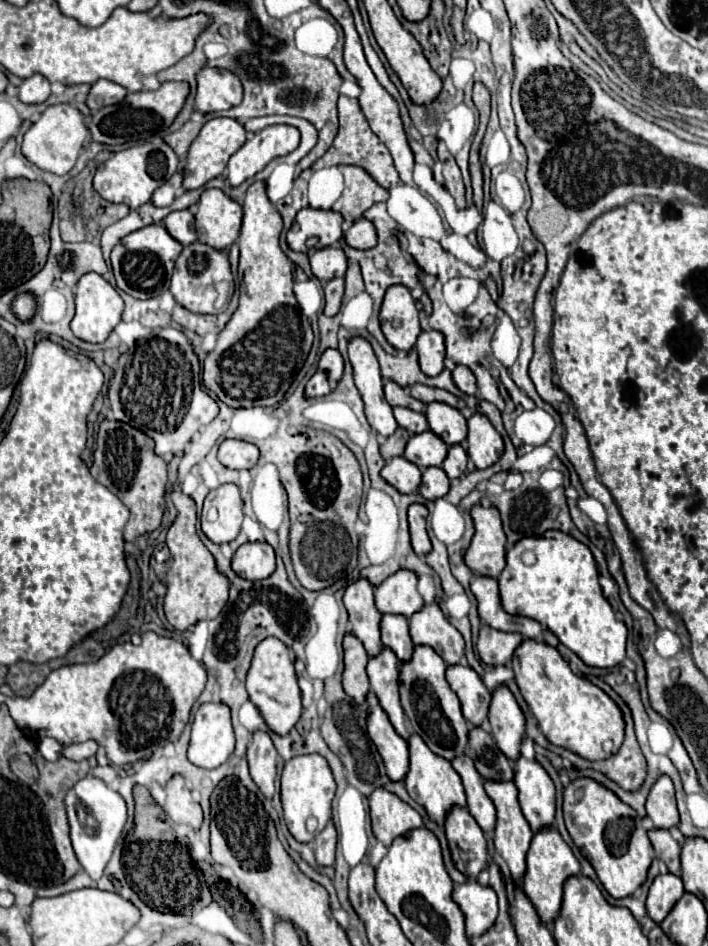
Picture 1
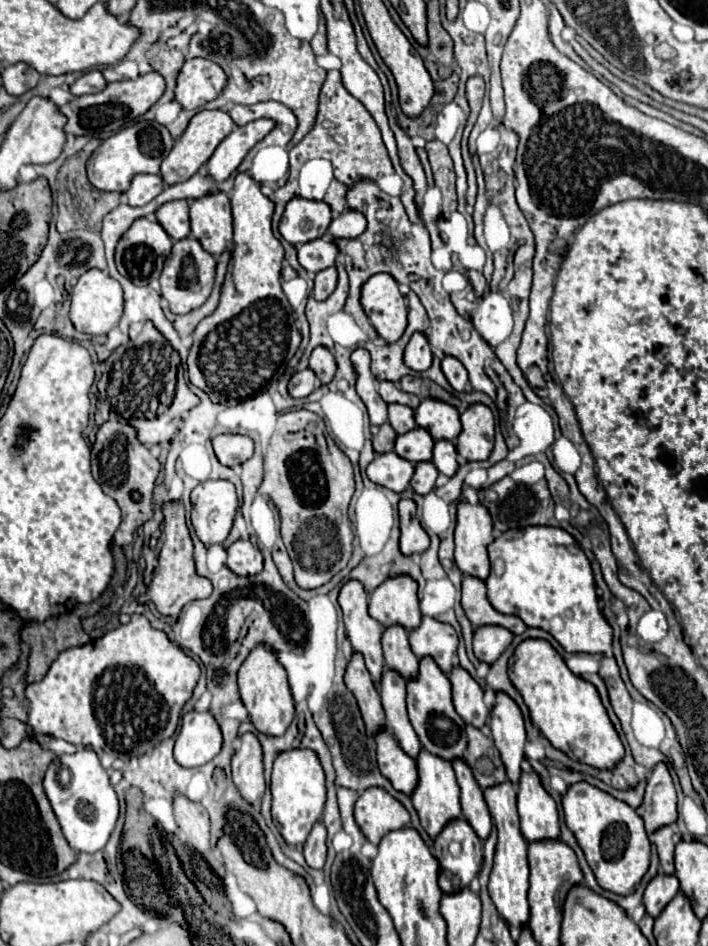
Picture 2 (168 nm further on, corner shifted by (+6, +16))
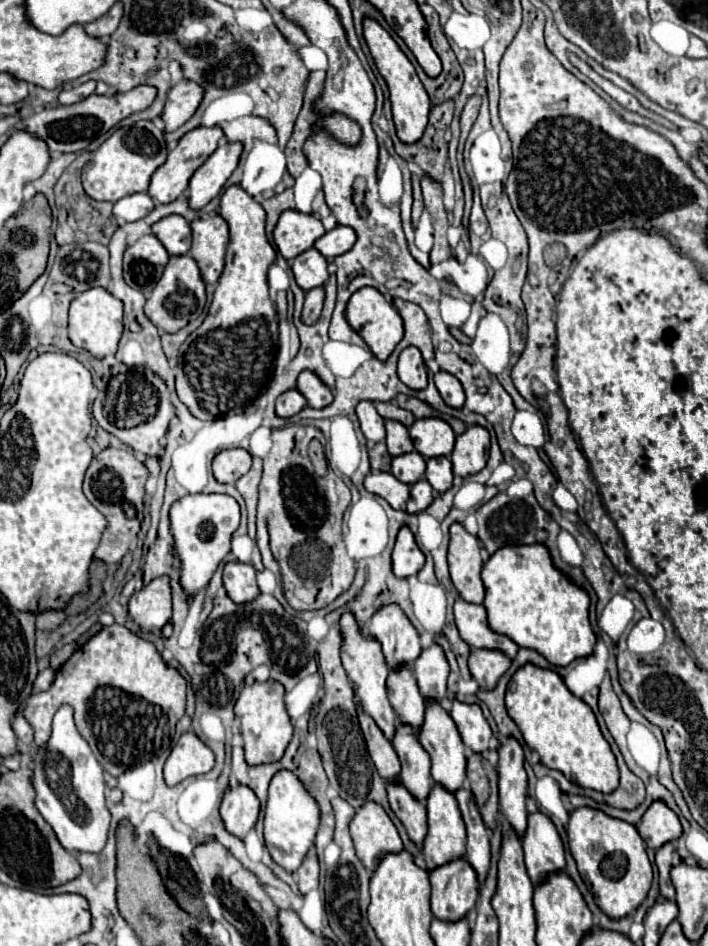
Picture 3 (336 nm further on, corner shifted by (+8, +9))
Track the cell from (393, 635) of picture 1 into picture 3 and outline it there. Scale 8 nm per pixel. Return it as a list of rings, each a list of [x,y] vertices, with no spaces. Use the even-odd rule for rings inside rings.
[[[399,667],[399,671],[389,671],[387,693],[399,719],[409,723],[417,733],[423,723],[425,703],[423,703],[423,695],[419,695],[419,687],[415,683],[413,671],[409,667]]]

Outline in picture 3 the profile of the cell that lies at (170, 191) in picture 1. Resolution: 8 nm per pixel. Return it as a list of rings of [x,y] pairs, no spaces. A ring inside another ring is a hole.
[[[135,193],[135,195],[127,195],[123,199],[119,199],[113,207],[113,215],[119,223],[123,221],[137,221],[145,215],[149,215],[153,211],[155,203],[151,199],[149,193]]]

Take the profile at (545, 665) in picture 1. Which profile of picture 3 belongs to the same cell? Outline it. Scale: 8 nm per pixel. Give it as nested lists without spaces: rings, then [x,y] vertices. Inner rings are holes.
[[[533,663],[519,667],[507,685],[505,705],[519,725],[525,743],[539,753],[543,765],[559,769],[569,781],[579,783],[581,787],[603,793],[617,789],[617,759],[599,729],[595,713],[583,699],[575,699],[575,695],[567,691],[567,685],[555,671],[535,667]]]

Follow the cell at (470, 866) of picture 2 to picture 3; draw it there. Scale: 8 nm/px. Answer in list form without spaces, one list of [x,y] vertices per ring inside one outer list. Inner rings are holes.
[[[465,857],[453,859],[429,871],[431,879],[431,911],[437,919],[461,919],[477,901],[479,879]]]

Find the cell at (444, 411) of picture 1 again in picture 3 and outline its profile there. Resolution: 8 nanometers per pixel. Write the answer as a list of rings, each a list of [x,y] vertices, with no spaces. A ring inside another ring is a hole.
[[[427,417],[427,419],[417,419],[411,427],[409,427],[409,435],[411,441],[415,445],[415,449],[425,457],[449,457],[455,445],[455,433],[449,427],[449,423],[445,423],[439,417]]]

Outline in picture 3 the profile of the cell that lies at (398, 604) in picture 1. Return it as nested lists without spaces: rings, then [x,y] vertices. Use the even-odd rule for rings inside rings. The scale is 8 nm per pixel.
[[[395,603],[381,607],[371,617],[369,633],[381,643],[389,667],[395,667],[405,661],[411,665],[421,653],[417,629],[407,619],[407,615],[403,615],[403,609],[395,607]]]

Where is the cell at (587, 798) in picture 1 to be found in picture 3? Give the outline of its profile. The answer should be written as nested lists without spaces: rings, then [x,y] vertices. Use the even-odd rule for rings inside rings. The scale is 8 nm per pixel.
[[[577,807],[569,813],[567,835],[571,855],[577,861],[577,869],[583,881],[589,885],[601,911],[605,911],[613,919],[625,917],[629,913],[633,915],[641,901],[647,897],[653,879],[653,869],[637,827],[627,821],[609,817],[599,809]]]

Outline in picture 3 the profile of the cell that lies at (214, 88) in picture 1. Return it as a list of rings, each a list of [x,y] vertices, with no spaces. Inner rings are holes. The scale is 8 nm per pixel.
[[[181,79],[175,87],[171,87],[165,109],[163,109],[163,121],[165,121],[165,131],[175,131],[183,123],[187,123],[199,103],[203,101],[203,87],[191,79]]]

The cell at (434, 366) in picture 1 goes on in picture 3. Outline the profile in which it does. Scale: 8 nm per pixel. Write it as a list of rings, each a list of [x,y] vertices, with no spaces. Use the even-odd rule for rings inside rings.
[[[407,347],[401,351],[397,375],[411,389],[427,387],[427,367],[425,367],[425,361],[417,347]]]

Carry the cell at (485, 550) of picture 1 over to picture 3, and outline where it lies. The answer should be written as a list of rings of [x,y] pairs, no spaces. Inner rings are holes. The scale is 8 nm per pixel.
[[[461,523],[451,525],[449,573],[459,595],[469,603],[483,603],[485,587],[481,581],[481,543]]]

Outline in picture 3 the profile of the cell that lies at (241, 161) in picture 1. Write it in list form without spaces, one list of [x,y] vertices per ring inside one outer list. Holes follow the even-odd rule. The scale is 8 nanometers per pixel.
[[[231,141],[219,143],[215,153],[193,173],[189,181],[191,209],[201,209],[221,193],[225,181],[235,171],[241,153],[243,153],[243,143],[231,143]]]

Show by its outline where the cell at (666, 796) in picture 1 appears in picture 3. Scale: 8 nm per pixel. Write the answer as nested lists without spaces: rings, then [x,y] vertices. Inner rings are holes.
[[[655,799],[655,803],[649,805],[643,819],[637,823],[637,829],[651,849],[659,849],[663,843],[681,837],[679,817],[661,799]]]

